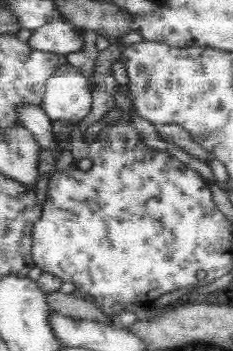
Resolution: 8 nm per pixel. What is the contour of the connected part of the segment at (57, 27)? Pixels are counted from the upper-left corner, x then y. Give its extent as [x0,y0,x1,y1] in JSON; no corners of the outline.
[28,18,84,56]

